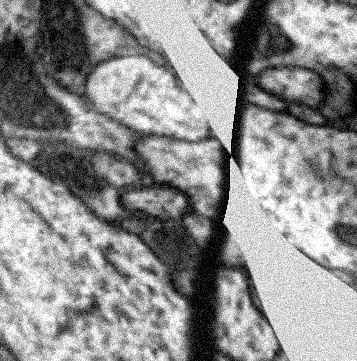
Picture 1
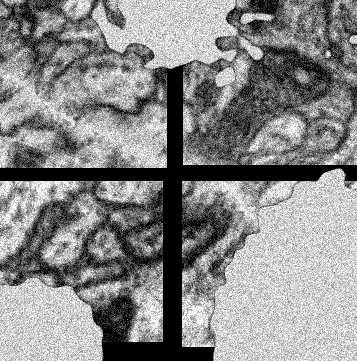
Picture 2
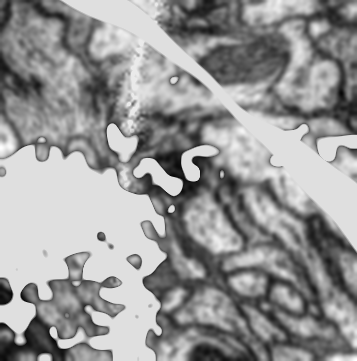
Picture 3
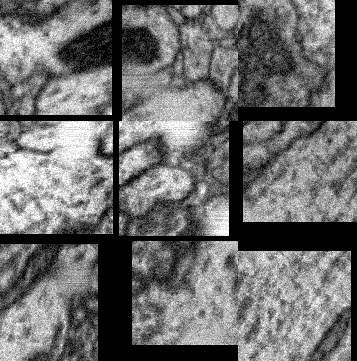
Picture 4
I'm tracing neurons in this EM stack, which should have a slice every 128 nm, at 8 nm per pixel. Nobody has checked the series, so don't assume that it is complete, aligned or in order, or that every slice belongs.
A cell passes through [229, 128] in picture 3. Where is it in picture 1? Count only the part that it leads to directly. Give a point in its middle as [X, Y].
[141, 95]

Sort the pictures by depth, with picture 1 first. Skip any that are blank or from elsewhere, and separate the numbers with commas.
1, 4, 2, 3

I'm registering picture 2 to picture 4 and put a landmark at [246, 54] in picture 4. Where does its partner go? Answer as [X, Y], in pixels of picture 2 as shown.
[278, 55]

